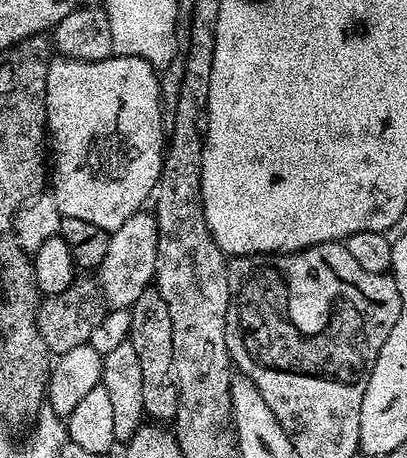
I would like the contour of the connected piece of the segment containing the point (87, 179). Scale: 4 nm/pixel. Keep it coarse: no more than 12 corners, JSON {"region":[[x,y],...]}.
{"region":[[137,56],[56,58],[61,217],[110,234],[153,199],[166,125]]}

